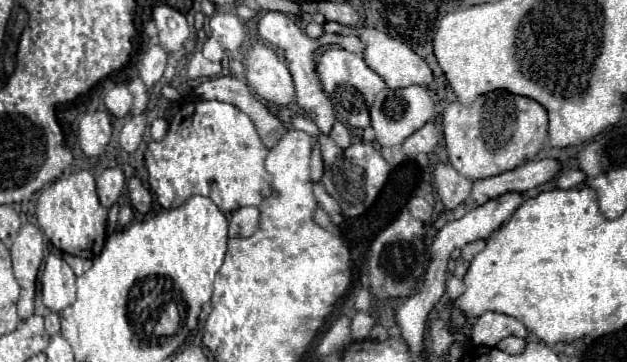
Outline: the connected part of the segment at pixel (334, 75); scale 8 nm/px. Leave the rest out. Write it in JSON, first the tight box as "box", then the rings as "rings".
{"box":[317,49,385,127],"rings":[[[329,49],[321,55],[321,61],[317,65],[319,79],[323,83],[325,93],[331,97],[333,107],[337,111],[337,117],[351,127],[369,127],[369,107],[379,91],[385,89],[385,81],[367,67],[361,55],[349,53],[345,49]]]}

